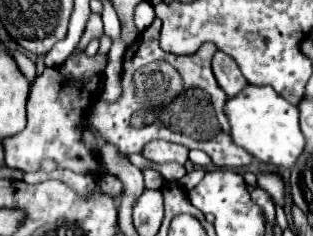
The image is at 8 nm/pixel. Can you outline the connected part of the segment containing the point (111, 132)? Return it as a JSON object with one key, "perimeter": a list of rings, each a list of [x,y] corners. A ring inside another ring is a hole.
{"perimeter":[[[155,20],[141,34],[141,38],[137,38],[137,44],[131,44],[127,48],[125,60],[123,60],[123,96],[115,104],[97,102],[89,112],[91,126],[101,130],[103,138],[109,144],[115,144],[119,148],[119,152],[123,152],[125,156],[129,156],[133,152],[141,152],[141,148],[147,142],[161,138],[167,142],[181,144],[189,150],[199,148],[199,150],[207,152],[209,158],[213,160],[213,164],[219,168],[247,166],[251,162],[251,154],[247,154],[247,150],[243,150],[241,146],[237,146],[231,140],[231,126],[229,126],[229,118],[225,114],[227,96],[219,88],[219,84],[213,76],[213,70],[211,70],[211,60],[213,60],[213,54],[217,52],[217,46],[203,44],[195,54],[188,56],[167,54],[159,48],[159,32],[161,32],[161,22]],[[159,60],[173,64],[173,68],[181,74],[183,84],[185,84],[183,94],[179,94],[171,102],[171,108],[165,112],[165,116],[157,116],[157,110],[145,110],[143,100],[137,100],[137,96],[135,96],[135,82],[133,82],[133,74],[139,68],[143,68],[151,62],[159,62]]]}

